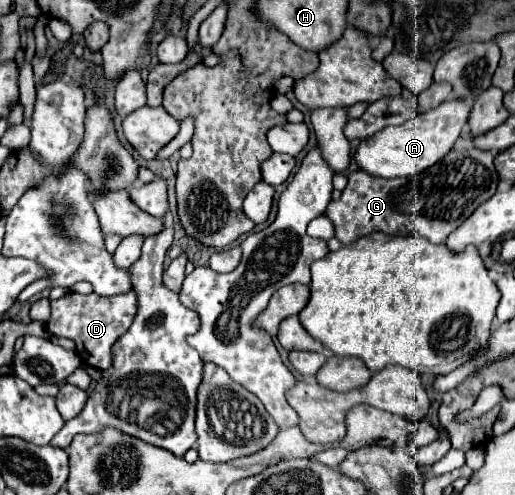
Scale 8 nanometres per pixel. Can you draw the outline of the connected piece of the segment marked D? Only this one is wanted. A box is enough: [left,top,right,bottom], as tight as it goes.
[47,293,137,369]

